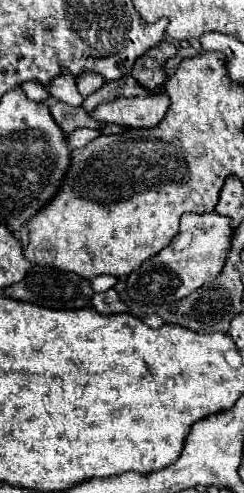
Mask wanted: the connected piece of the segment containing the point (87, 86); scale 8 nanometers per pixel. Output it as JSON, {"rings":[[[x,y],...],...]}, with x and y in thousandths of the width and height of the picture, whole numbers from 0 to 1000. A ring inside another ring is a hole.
{"rings":[[[332,144],[316,152],[316,181],[340,197],[373,193],[430,168],[426,158],[414,152],[398,152],[389,144]]]}

